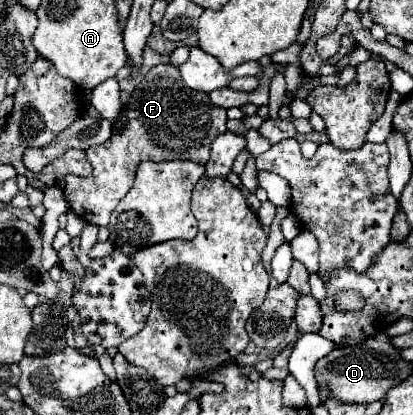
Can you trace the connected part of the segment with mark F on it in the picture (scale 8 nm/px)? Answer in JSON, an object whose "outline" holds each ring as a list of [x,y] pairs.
{"outline":[[[159,64],[143,78],[143,86],[139,86],[125,104],[125,116],[125,134],[115,134],[105,144],[86,150],[93,168],[91,176],[65,176],[63,192],[71,210],[95,226],[109,224],[111,212],[129,192],[135,170],[143,160],[195,160],[205,164],[209,160],[211,142],[227,130],[225,108],[211,104],[205,92],[187,88],[173,64]]]}

